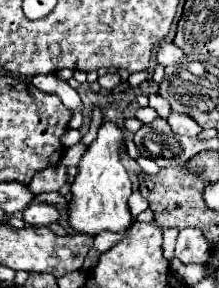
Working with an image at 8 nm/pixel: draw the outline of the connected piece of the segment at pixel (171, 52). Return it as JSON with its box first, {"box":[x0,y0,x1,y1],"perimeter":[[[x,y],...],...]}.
{"box":[156,43,184,67],"perimeter":[[[162,43],[162,45],[158,47],[156,61],[158,61],[162,67],[166,67],[166,65],[178,63],[178,59],[180,59],[182,55],[184,55],[184,53],[182,53],[174,43]]]}

